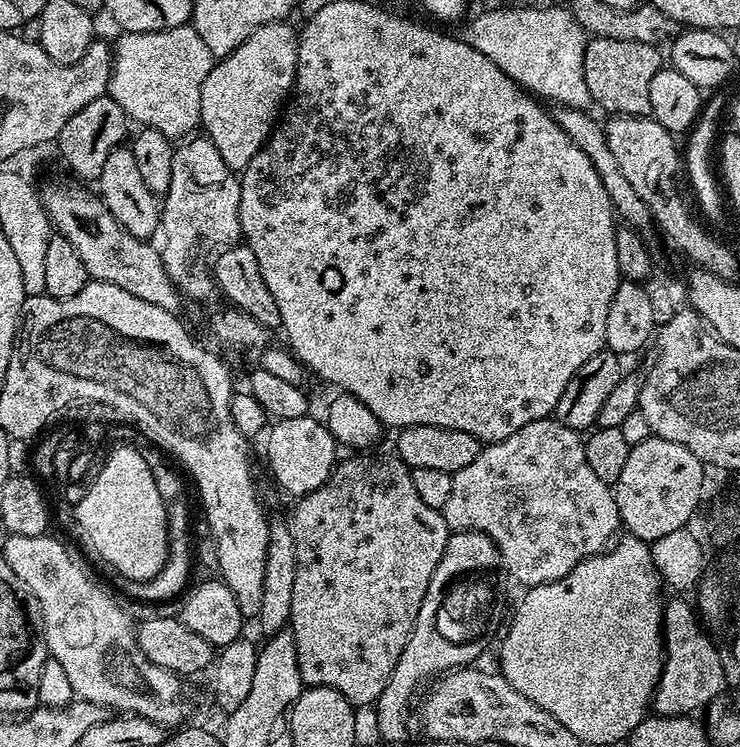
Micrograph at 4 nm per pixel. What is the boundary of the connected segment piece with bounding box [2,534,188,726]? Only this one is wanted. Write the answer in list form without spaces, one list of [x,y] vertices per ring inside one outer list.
[[[52,534],[42,536],[3,537],[2,554],[6,558],[10,570],[18,574],[18,578],[34,594],[42,614],[44,627],[44,643],[48,646],[51,659],[62,665],[70,678],[73,693],[79,699],[89,700],[98,706],[111,710],[116,714],[131,714],[150,718],[150,722],[158,722],[165,726],[180,726],[185,723],[184,715],[188,712],[188,696],[184,693],[185,681],[170,670],[162,670],[162,666],[154,666],[146,654],[138,646],[136,637],[137,625],[132,624],[128,612],[68,553],[68,548]]]

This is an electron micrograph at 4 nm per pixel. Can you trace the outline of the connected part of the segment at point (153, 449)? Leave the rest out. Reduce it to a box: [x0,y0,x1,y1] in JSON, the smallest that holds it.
[119,438,194,600]

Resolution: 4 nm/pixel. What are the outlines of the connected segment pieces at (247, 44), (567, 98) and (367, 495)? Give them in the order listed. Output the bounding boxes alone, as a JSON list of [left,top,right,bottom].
[[200,22,298,173],[464,6,592,110],[290,454,450,706]]

